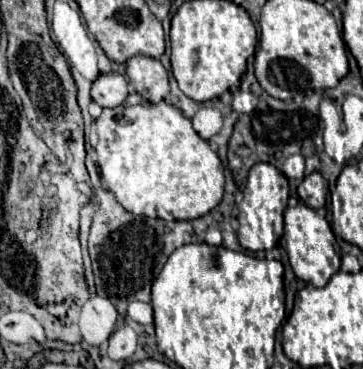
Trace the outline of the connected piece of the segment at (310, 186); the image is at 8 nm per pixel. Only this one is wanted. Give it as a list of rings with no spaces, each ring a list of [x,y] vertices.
[[[313,172],[313,174],[309,174],[309,176],[299,184],[297,194],[299,194],[299,198],[301,198],[307,206],[319,210],[319,208],[323,208],[325,202],[327,202],[327,182],[323,180],[323,176],[321,176],[319,172]]]

